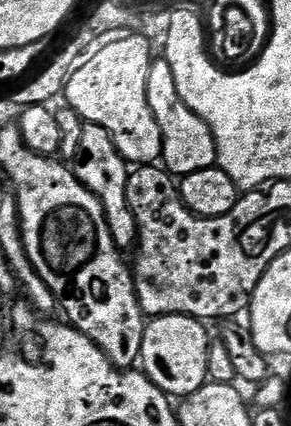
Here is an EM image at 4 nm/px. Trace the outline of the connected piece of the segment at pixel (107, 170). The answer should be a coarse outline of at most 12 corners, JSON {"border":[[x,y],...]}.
{"border":[[83,122],[74,176],[120,249],[138,241],[130,171],[108,129]]}

